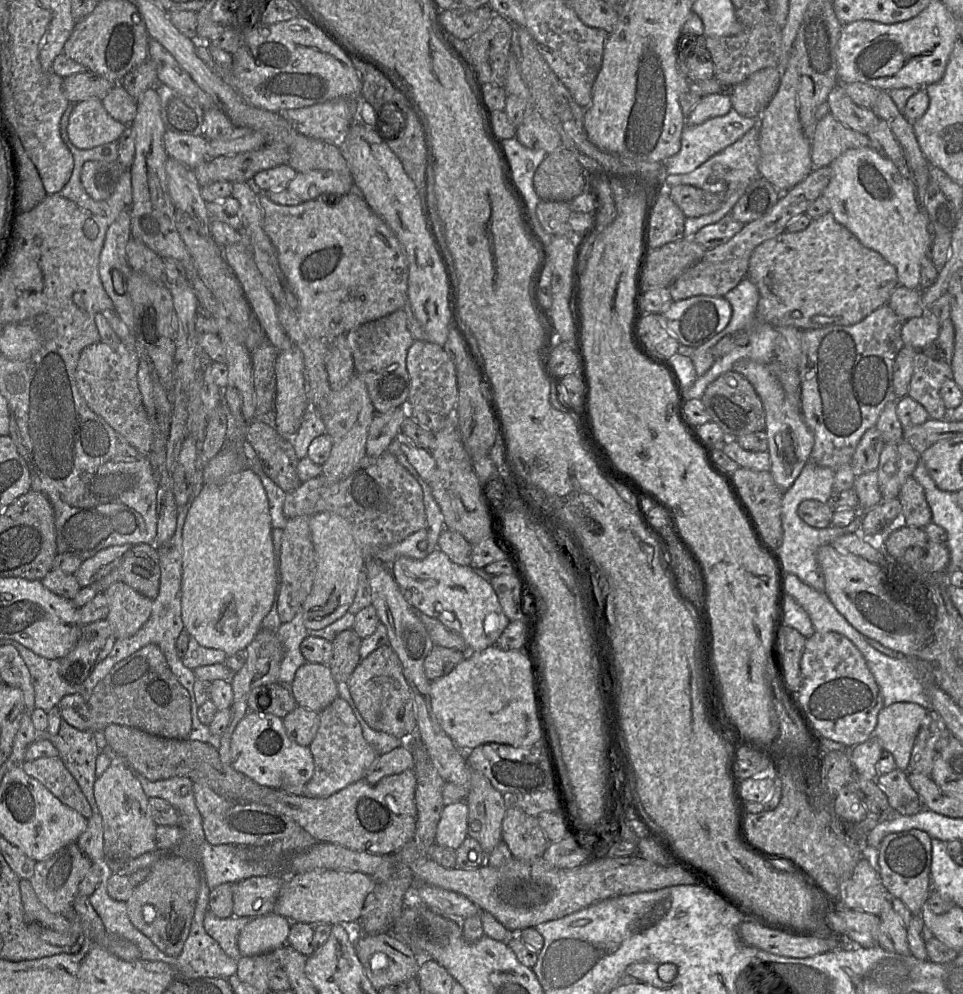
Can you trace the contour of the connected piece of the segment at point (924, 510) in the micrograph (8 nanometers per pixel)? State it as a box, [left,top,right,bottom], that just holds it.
[897,476,932,528]

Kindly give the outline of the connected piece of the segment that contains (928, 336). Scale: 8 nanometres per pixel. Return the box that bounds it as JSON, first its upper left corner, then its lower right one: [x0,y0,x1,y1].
[901,312,941,350]

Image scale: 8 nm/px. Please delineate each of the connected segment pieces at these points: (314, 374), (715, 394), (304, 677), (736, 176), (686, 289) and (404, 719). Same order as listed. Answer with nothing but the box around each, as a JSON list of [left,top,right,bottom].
[[258,190,409,419],[701,371,765,439],[291,663,338,713],[664,120,761,237],[669,166,831,301],[347,644,416,742]]

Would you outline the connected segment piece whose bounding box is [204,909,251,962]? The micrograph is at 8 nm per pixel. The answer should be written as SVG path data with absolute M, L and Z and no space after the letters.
M207 911L204 917L206 932L218 942L224 953L238 962L242 955L238 947L238 938L243 927L251 920L250 917L219 918L211 911Z

